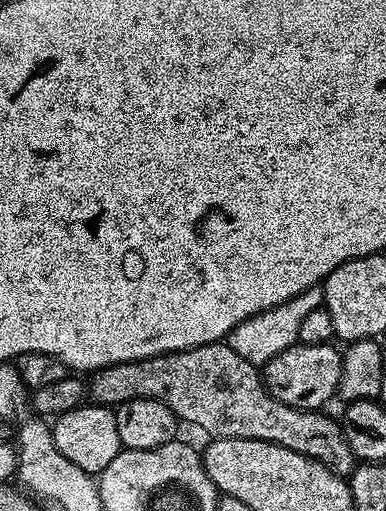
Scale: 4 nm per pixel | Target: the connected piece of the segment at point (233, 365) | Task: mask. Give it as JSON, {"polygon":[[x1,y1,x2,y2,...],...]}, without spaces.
{"polygon":[[224,341,108,366,88,379,87,394,94,403,110,408,127,400,154,398,167,404,182,423,198,426,203,433,209,434,210,439,246,438,274,442,323,463,331,472,342,476,352,474,355,465,336,417,328,418,325,412,315,410,296,410,275,400,265,387,262,371,243,360,243,356,231,352]]}

